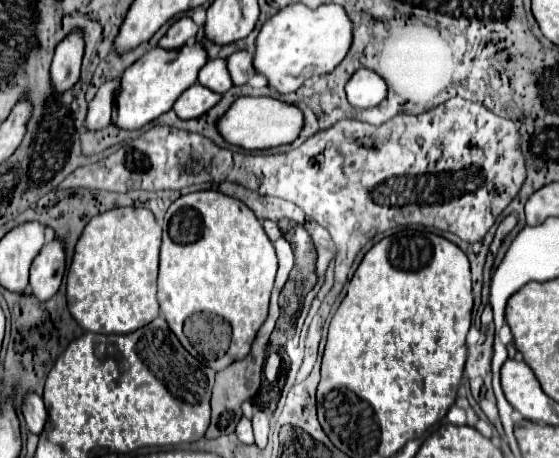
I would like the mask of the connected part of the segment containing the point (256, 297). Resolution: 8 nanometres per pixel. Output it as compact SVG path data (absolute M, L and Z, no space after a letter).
M200 190L180 196L170 204L164 222L166 234L162 238L158 274L160 310L188 352L196 358L204 358L214 370L222 370L248 354L258 328L266 320L268 300L278 268L274 246L254 212L244 202L216 190Z

